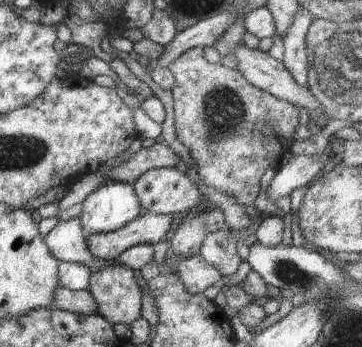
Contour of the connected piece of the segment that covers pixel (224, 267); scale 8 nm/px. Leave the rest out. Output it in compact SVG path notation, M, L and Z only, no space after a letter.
M225 227L220 231L211 233L205 237L199 253L205 261L214 265L225 279L228 275L233 275L241 262L244 261L237 254L237 240L231 232Z

